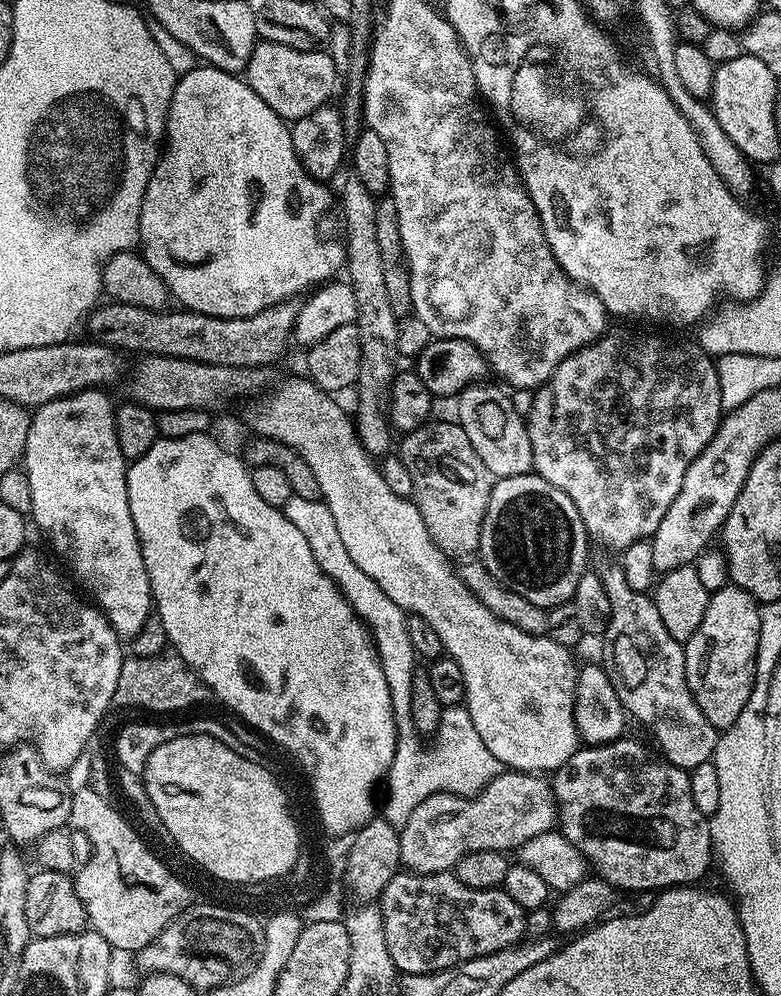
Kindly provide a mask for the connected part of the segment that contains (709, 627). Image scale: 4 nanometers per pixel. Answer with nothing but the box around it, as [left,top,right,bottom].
[684,586,759,730]

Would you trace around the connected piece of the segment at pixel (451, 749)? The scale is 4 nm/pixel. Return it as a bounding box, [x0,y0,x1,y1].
[283,495,502,830]

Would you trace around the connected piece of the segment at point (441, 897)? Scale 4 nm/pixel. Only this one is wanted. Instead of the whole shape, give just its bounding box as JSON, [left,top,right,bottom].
[378,870,526,974]

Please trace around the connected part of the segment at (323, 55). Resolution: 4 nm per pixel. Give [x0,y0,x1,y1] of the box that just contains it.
[246,40,338,122]

